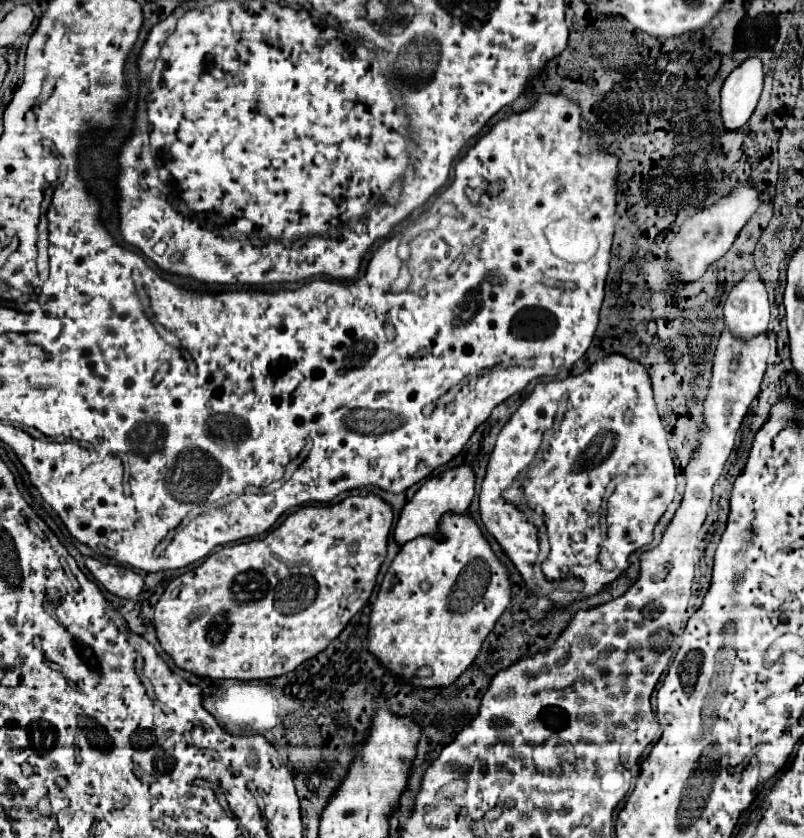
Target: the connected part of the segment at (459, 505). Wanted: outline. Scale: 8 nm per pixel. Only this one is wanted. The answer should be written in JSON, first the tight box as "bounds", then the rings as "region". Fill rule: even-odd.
{"bounds":[393,466,475,546],"region":[[[459,466],[459,468],[453,468],[449,472],[443,472],[439,476],[429,478],[417,490],[417,494],[413,496],[413,500],[409,500],[405,504],[405,508],[401,510],[399,520],[395,524],[395,532],[393,532],[395,542],[399,546],[403,546],[405,542],[415,540],[419,536],[441,538],[441,532],[439,532],[441,516],[447,514],[447,512],[451,512],[451,514],[463,514],[463,512],[467,512],[473,494],[475,494],[475,474],[473,474],[473,470],[469,466]]]}

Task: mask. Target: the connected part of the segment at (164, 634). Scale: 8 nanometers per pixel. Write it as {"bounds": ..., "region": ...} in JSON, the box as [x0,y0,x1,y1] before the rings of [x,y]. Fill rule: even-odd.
{"bounds":[155,496,393,680],"region":[[[349,496],[341,504],[335,506],[305,506],[293,514],[287,516],[287,520],[271,530],[265,538],[261,540],[249,540],[233,546],[223,546],[217,552],[213,552],[199,568],[181,574],[175,578],[159,598],[155,606],[155,632],[159,638],[161,648],[171,656],[177,668],[187,670],[199,678],[209,678],[209,680],[267,680],[267,678],[277,678],[287,672],[293,672],[299,664],[305,660],[313,658],[317,652],[323,652],[331,640],[335,640],[343,628],[349,624],[349,620],[363,608],[363,604],[369,600],[373,588],[375,588],[375,578],[379,574],[379,568],[387,556],[387,538],[389,530],[393,526],[393,512],[391,506],[379,500],[377,496]]]}

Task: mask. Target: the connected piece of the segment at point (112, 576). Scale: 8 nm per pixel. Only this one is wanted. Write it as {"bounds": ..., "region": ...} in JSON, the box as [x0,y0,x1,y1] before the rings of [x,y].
{"bounds":[85,558,143,598],"region":[[[87,558],[85,566],[97,582],[101,582],[111,594],[119,598],[137,598],[143,590],[143,578],[131,568],[103,564],[95,558]]]}

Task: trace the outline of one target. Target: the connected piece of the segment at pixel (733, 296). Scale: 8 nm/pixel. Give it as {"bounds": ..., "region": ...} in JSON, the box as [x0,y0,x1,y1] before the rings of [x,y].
{"bounds":[723,270,769,340],"region":[[[751,270],[727,296],[723,306],[725,326],[739,334],[743,340],[767,330],[769,324],[769,298],[765,284],[757,270]]]}

